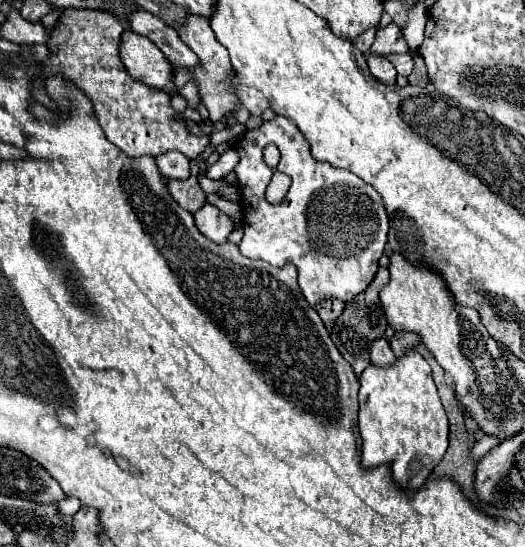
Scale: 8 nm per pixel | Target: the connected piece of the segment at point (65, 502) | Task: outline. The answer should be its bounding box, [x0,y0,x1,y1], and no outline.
[55,498,81,516]

